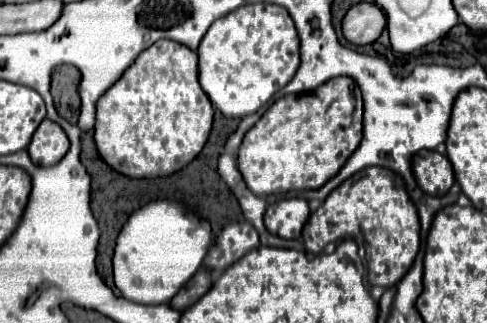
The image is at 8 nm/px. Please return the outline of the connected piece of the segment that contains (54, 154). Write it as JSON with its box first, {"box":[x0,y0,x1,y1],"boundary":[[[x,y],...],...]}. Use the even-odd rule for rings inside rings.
{"box":[27,119,69,167],"boundary":[[[49,119],[41,121],[41,125],[33,133],[33,139],[27,147],[31,161],[39,167],[49,167],[59,163],[67,151],[69,151],[67,135],[57,123]]]}

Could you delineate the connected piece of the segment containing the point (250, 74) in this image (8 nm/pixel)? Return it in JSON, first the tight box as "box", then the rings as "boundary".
{"box":[197,3,299,117],"boundary":[[[251,3],[217,19],[201,39],[197,55],[199,85],[211,99],[213,107],[219,109],[225,117],[245,117],[255,113],[273,97],[277,89],[285,87],[293,79],[299,67],[299,37],[293,19],[285,7],[277,7],[271,3]]]}

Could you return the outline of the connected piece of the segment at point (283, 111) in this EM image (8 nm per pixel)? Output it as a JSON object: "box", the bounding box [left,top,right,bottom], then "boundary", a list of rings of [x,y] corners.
{"box":[237,77,361,195],"boundary":[[[349,77],[329,79],[311,93],[285,95],[243,137],[237,169],[255,195],[319,189],[339,173],[361,143],[361,121],[361,91]]]}

